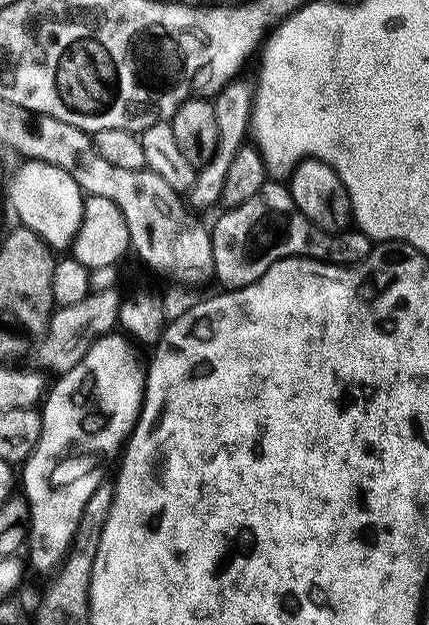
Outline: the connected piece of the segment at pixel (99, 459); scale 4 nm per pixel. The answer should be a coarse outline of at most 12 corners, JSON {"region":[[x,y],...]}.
{"region":[[123,333],[51,383],[22,464],[27,561],[55,571],[144,406]]}

